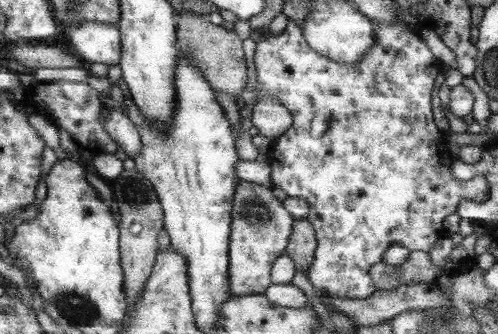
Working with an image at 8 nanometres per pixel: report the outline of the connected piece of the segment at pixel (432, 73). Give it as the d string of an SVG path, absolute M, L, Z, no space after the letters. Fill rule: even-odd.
M289 21L283 33L277 36L271 35L256 44L253 63L257 72L257 99L260 100L264 95L272 95L274 99L278 99L284 105L284 108L290 110L294 117L294 124L278 140L272 142L268 152L273 170L274 186L282 189L288 196L306 199L310 204L311 211L307 219L315 226L318 246L314 262L307 270L306 276L317 292L327 292L330 297L352 300L368 298L375 291L374 285L369 279L368 269L382 260L384 251L392 245L398 245L404 246L409 251L428 252L432 248L432 242L440 236L442 218L454 214L457 210L456 204L462 199L460 196L462 188L451 172L450 156L446 152L446 146L442 144L444 133L440 134L440 130L436 128L436 124L432 120L432 110L430 110L430 94L434 90L434 78L438 76L438 70L442 68L442 64L428 52L428 48L420 36L406 30L408 27L404 24L374 25L373 46L356 64L340 64L322 56L322 53L316 52L311 46L308 46L302 27L296 25L294 21ZM324 110L328 116L331 116L330 123L322 136L314 137L312 136L312 122L314 122L316 114L318 112L324 114Z

